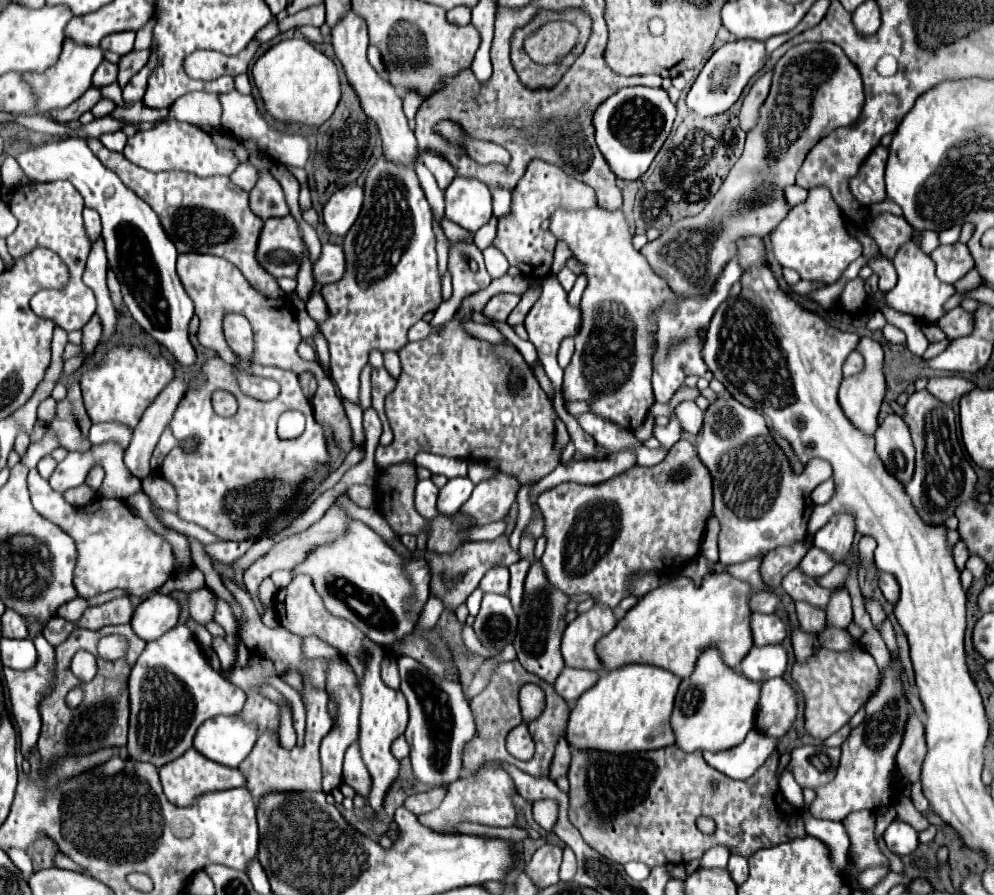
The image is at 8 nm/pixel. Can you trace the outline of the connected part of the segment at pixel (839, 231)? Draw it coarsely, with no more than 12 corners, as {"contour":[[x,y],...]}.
{"contour":[[826,187],[770,233],[800,279],[832,285],[862,255]]}

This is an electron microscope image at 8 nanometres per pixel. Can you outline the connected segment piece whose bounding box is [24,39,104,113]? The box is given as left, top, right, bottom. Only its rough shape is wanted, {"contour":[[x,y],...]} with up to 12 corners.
{"contour":[[66,39],[44,73],[24,73],[38,111],[68,107],[92,85],[100,45]]}

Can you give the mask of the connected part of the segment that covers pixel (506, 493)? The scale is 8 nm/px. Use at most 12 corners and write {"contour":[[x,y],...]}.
{"contour":[[498,471],[480,481],[462,513],[486,525],[504,517],[520,483]]}

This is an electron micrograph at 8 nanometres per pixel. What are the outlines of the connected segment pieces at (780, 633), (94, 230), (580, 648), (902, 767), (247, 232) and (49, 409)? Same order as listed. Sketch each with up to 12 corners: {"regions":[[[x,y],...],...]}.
{"regions":[[[752,613],[758,647],[782,643],[786,625],[776,613]],[[84,207],[84,227],[90,241],[100,235],[100,215]],[[596,603],[564,631],[566,665],[602,671],[596,643],[616,627]],[[910,711],[896,755],[902,777],[912,783],[912,801],[920,813],[920,765],[926,753],[924,725]],[[86,139],[156,211],[178,253],[236,265],[284,295],[256,259],[264,221],[230,177],[152,173]],[[52,397],[40,403],[38,421],[48,423],[52,419],[56,401]]]}

